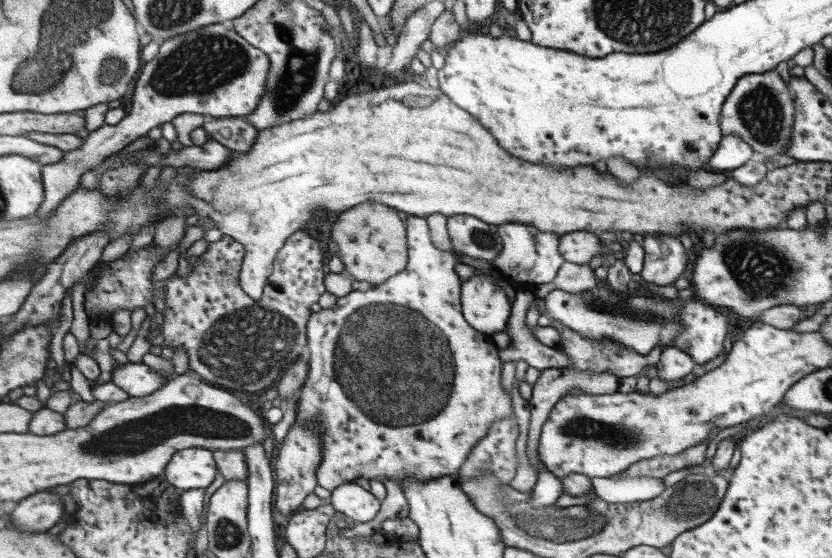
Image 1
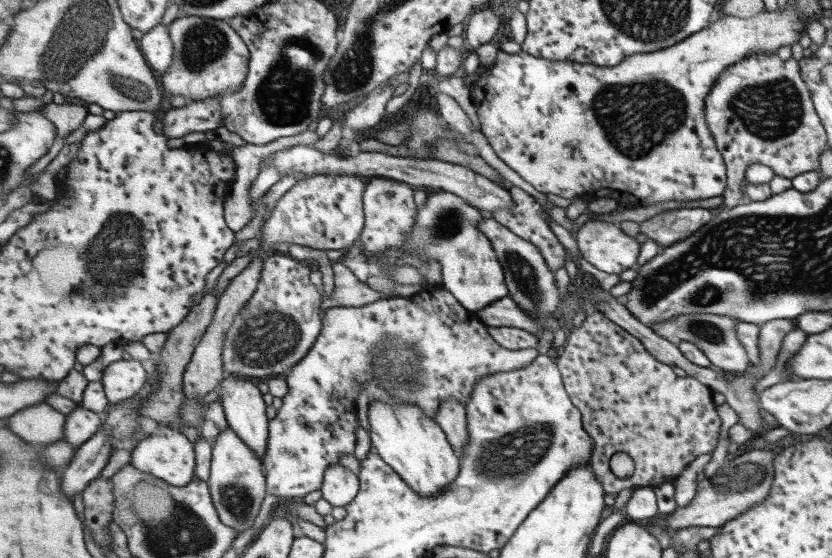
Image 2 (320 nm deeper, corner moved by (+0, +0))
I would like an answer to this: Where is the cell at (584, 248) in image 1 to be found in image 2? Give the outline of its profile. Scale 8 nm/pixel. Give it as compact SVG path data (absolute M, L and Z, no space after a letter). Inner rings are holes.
M587 221L576 231L581 258L598 271L619 274L636 266L640 244L635 237L626 235L617 224L605 221Z

